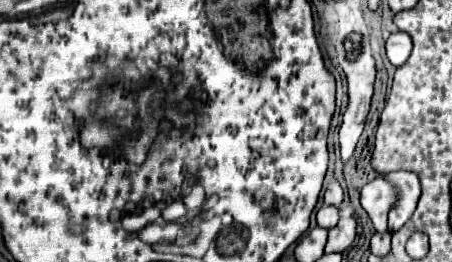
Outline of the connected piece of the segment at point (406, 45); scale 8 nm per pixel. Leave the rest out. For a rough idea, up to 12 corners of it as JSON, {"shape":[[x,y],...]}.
{"shape":[[405,32],[391,34],[387,58],[395,68],[411,54],[411,38]]}

